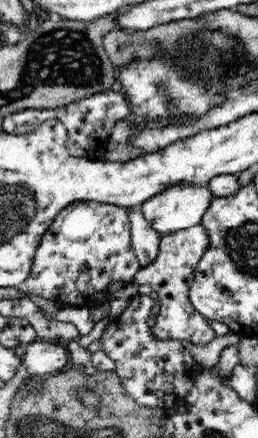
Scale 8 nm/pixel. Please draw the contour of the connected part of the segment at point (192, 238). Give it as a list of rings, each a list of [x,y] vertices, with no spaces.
[[[201,223],[188,229],[180,229],[172,234],[165,234],[160,238],[156,259],[135,273],[132,283],[136,286],[148,283],[153,291],[158,293],[158,299],[161,301],[155,325],[150,329],[158,340],[182,341],[186,339],[194,345],[208,345],[212,339],[217,337],[214,330],[210,328],[208,319],[196,310],[189,298],[189,290],[194,281],[196,268],[210,244],[207,229]]]

